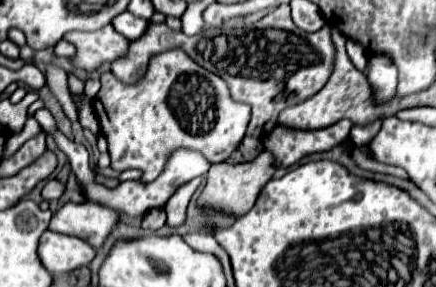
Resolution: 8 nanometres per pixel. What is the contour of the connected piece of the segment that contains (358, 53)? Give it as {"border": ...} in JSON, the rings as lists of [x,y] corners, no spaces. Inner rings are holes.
{"border":[[[351,39],[347,41],[347,53],[349,53],[353,65],[355,65],[357,69],[365,71],[365,65],[367,65],[367,53],[365,53],[365,49],[363,49],[357,41],[351,41]]]}

